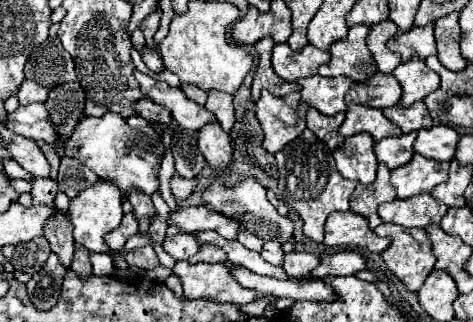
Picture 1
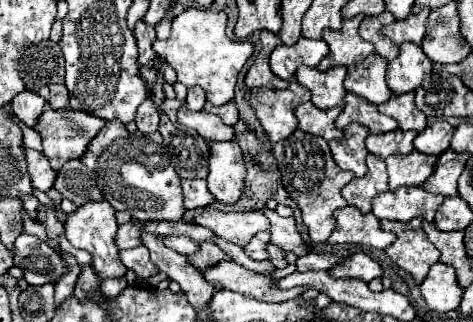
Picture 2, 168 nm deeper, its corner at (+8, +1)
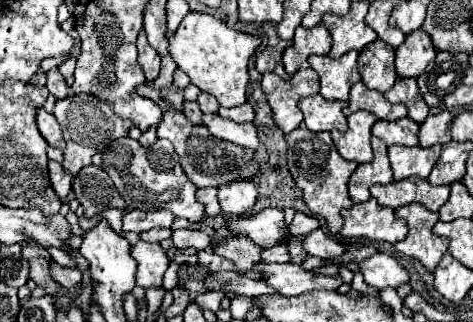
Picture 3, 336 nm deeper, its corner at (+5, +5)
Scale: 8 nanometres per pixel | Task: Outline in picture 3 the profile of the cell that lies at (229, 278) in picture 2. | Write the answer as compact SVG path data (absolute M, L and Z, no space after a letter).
M259 263L255 265L255 269L261 273L269 273L269 277L265 279L267 285L275 287L281 295L287 295L287 297L295 297L315 289L337 289L343 283L341 275L335 275L335 277L319 275L295 263L273 263L273 265Z

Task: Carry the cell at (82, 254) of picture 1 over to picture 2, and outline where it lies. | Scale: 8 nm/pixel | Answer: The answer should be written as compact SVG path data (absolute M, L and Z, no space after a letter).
M84 265L80 275L78 275L78 281L76 281L76 287L74 287L74 295L76 297L84 297L86 293L94 293L94 289L100 285L100 279L96 279L96 273L90 269L90 265Z

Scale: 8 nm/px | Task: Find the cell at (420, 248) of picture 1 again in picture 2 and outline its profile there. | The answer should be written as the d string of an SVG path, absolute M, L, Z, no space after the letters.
M416 217L408 223L380 221L380 227L396 235L396 241L390 247L386 247L386 255L400 269L410 273L412 279L420 285L428 275L430 265L438 263L440 257L440 251L430 243L422 229L422 219Z

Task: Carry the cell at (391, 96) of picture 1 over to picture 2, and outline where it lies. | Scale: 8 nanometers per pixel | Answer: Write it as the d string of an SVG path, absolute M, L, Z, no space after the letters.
M372 53L368 59L348 67L348 77L344 83L348 93L364 97L372 105L382 105L392 97L386 83L386 61Z

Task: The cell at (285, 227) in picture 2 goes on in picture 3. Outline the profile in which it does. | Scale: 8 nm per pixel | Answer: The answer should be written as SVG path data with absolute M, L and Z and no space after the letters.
M315 229L309 233L307 239L303 239L303 247L309 255L317 255L321 259L335 259L339 255L345 253L345 243L331 239L329 235L325 235L323 229Z

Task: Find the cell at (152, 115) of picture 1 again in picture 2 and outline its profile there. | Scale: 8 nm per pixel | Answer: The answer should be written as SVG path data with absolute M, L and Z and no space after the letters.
M164 99L164 103L160 105L160 111L174 123L176 121L176 111L178 111L180 105L182 105L182 101L178 101L178 99Z

